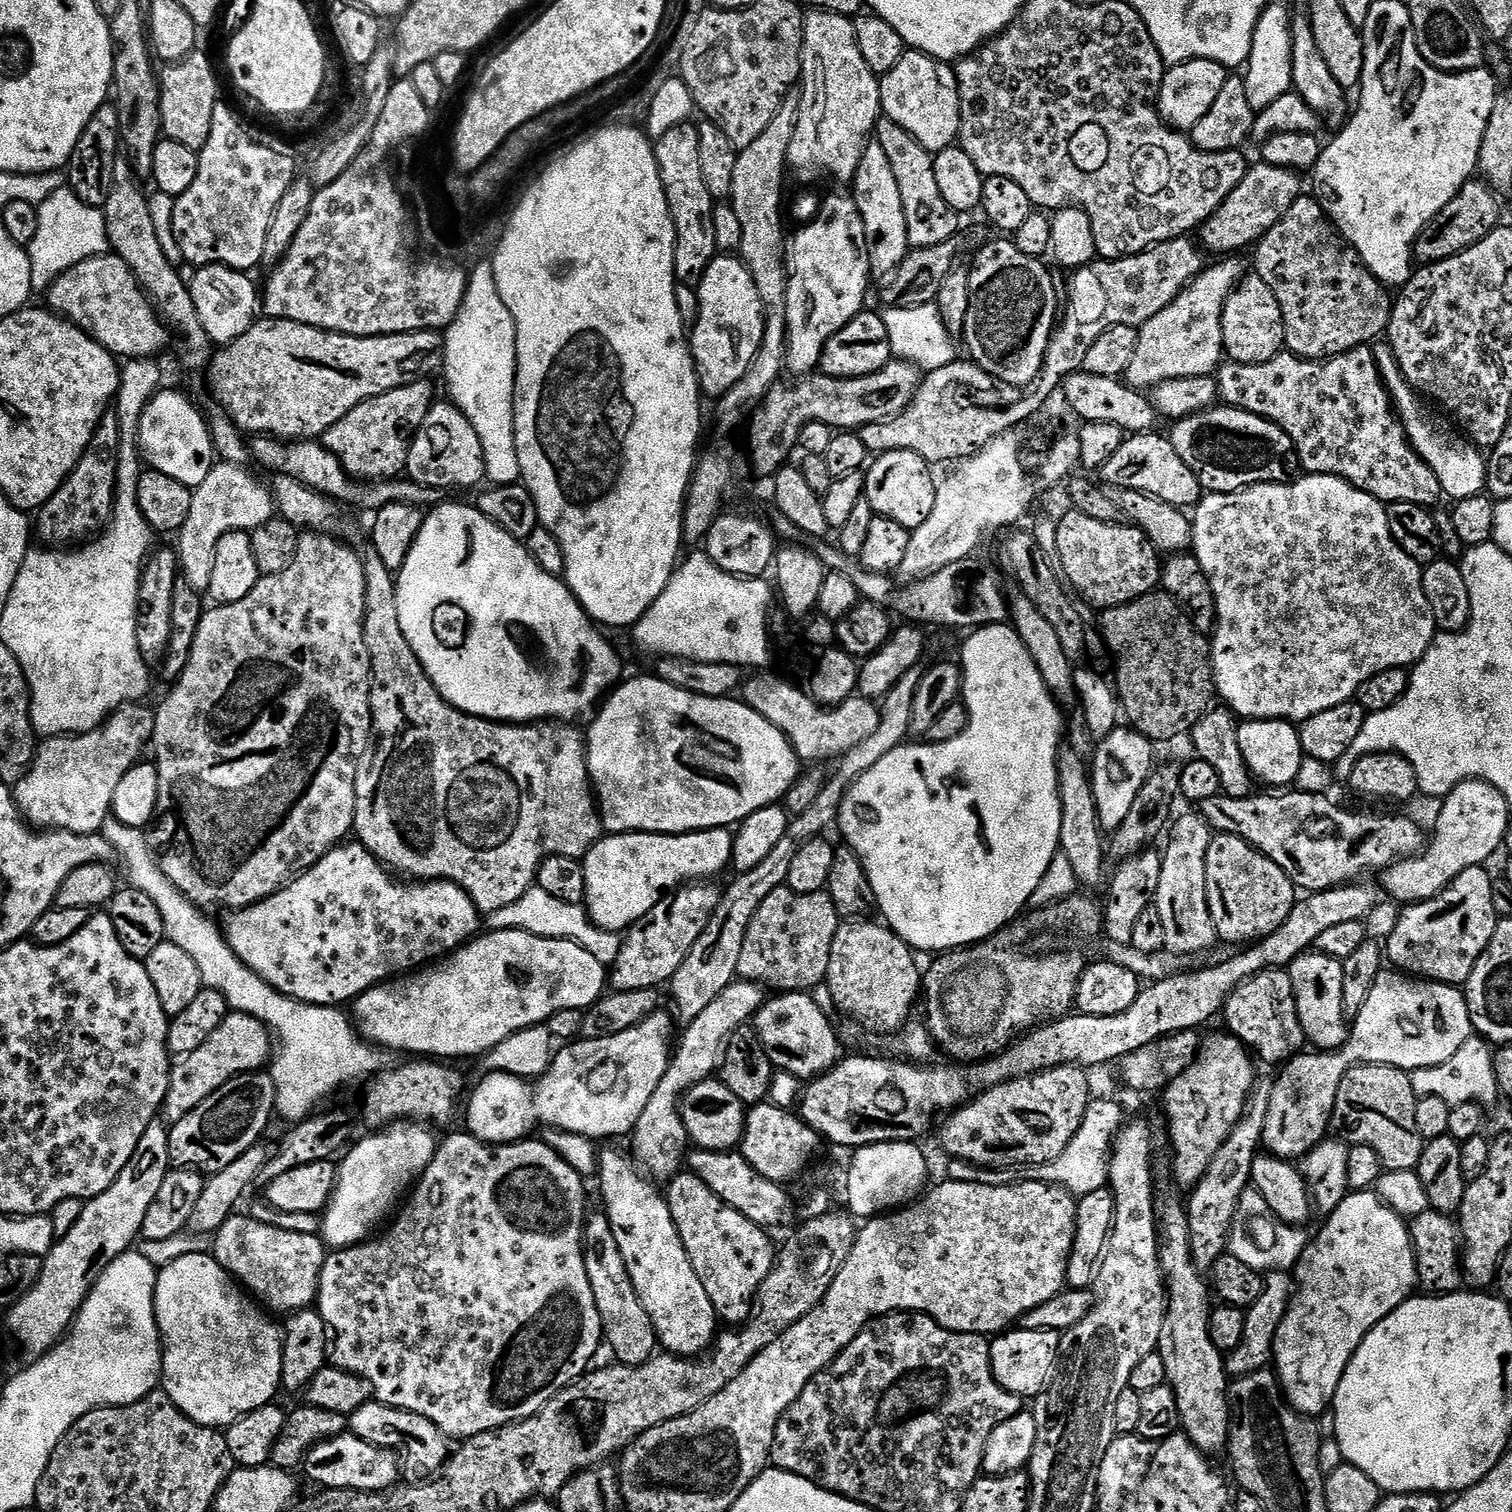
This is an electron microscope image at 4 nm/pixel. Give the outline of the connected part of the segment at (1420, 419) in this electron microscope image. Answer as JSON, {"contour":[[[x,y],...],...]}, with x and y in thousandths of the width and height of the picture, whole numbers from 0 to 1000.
{"contour":[[[913,229],[912,231],[911,229],[909,235],[910,241],[913,243],[913,250],[918,258],[926,281],[929,283],[929,288],[931,288],[932,294],[939,301],[942,307],[946,308],[946,311],[948,311],[952,319],[953,326],[957,330],[958,328],[958,331],[960,332],[979,327],[984,319],[984,308],[979,297],[974,295],[970,290],[966,290],[965,288],[960,288],[954,281],[950,280],[949,276],[942,271],[942,265],[929,251],[919,230]]]}

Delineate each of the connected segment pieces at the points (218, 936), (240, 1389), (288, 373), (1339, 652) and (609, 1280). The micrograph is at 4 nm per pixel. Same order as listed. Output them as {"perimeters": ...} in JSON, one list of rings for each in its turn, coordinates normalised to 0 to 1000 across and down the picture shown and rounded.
{"perimeters":[[[[87,561],[85,566],[90,576],[89,587],[95,589],[104,601],[110,622],[119,626],[128,635],[133,651],[147,657],[153,669],[167,672],[181,686],[179,711],[183,722],[181,735],[183,739],[195,745],[207,737],[214,731],[212,729],[224,720],[251,712],[257,706],[257,696],[237,685],[231,670],[229,672],[228,668],[216,664],[200,664],[179,653],[152,628],[146,614],[145,616],[135,606],[137,605],[106,577],[104,569],[98,567],[97,562]]],[[[137,827],[115,832],[115,835],[105,839],[101,864],[103,867],[103,879],[106,881],[107,920],[129,942],[148,946],[157,938],[165,935],[165,933],[171,933],[183,925],[183,920],[187,918],[185,909],[188,887],[186,879]]],[[[172,210],[165,216],[165,218],[163,218],[163,221],[160,221],[160,224],[147,228],[144,233],[146,233],[144,235],[142,233],[140,236],[136,243],[138,257],[140,259],[144,269],[146,269],[144,271],[150,275],[159,286],[177,287],[181,290],[192,292],[194,291],[209,291],[214,289],[214,286],[218,284],[218,282],[221,282],[224,278],[229,276],[229,274],[231,274],[231,271],[234,271],[234,269],[237,269],[241,265],[253,263],[255,258],[262,258],[262,256],[269,255],[274,251],[282,251],[286,248],[285,246],[290,247],[294,240],[294,224],[291,220],[267,220],[266,221],[258,221],[257,222],[226,222],[214,220],[212,217],[192,213],[191,212]]],[[[862,313],[860,315],[860,317],[855,317],[848,320],[827,320],[826,323],[821,323],[819,325],[802,325],[797,327],[790,334],[787,341],[787,362],[799,383],[799,387],[802,389],[802,397],[804,399],[804,421],[802,426],[800,423],[803,458],[806,462],[808,460],[813,466],[810,465],[818,474],[823,476],[862,478],[869,472],[874,472],[874,470],[891,466],[904,449],[920,442],[931,442],[936,440],[937,437],[942,435],[951,419],[946,398],[943,398],[943,393],[940,390],[940,374],[933,369],[933,366],[928,365],[925,358],[922,358],[916,334],[906,327],[898,324],[895,320],[886,317],[884,315]]],[[[394,800],[386,808],[386,835],[390,853],[393,853],[393,864],[396,864],[398,874],[399,888],[407,896],[408,903],[421,905],[427,902],[435,894],[434,880],[419,853],[419,848],[417,848],[411,828],[409,827],[409,821],[406,821],[406,815],[403,813],[403,808],[399,801]]]]}

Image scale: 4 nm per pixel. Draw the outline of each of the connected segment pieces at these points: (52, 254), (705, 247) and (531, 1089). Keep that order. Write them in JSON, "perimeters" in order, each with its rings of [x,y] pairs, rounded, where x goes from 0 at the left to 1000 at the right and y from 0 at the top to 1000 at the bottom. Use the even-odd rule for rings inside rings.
{"perimeters":[[[[43,123],[36,126],[33,131],[30,131],[25,136],[24,141],[25,152],[22,155],[22,160],[17,162],[22,194],[30,194],[32,188],[44,179],[52,176],[52,173],[68,169],[72,166],[68,140],[54,134],[47,124]]],[[[456,81],[446,83],[446,86],[442,86],[433,93],[434,109],[447,153],[447,187],[459,191],[462,191],[470,173],[475,169],[472,163],[472,133],[470,126],[467,126],[467,120],[464,118],[464,110],[462,105],[462,91],[462,84]]],[[[435,668],[431,672],[422,676],[411,684],[395,688],[382,687],[367,696],[365,703],[354,716],[343,712],[335,712],[330,709],[323,709],[317,714],[317,718],[312,722],[310,728],[310,743],[308,747],[319,757],[340,757],[353,751],[356,743],[362,743],[366,747],[387,752],[392,755],[402,754],[404,751],[415,752],[422,742],[427,729],[435,721],[438,710],[440,710],[443,700],[442,685],[444,683],[446,675],[441,669]]]]}

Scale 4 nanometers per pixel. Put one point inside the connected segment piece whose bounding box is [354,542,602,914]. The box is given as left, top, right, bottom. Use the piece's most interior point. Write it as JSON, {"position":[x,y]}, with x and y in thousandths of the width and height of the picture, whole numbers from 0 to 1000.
{"position":[294,526]}

